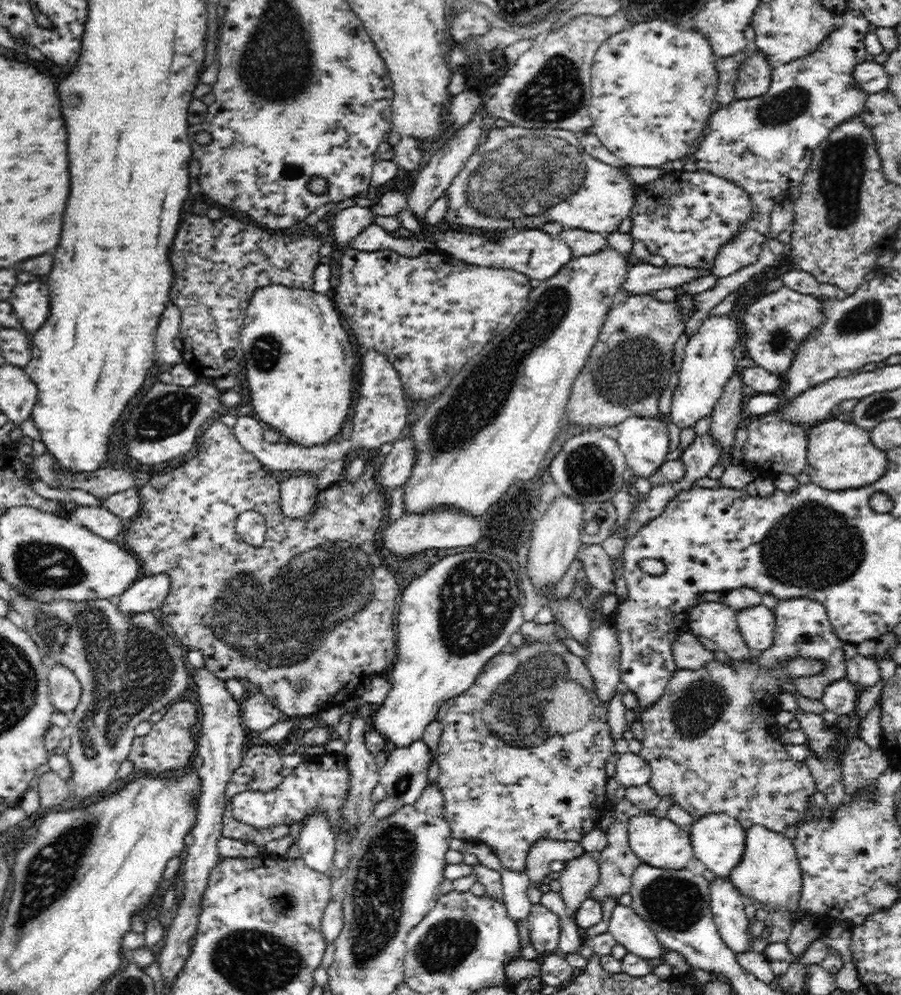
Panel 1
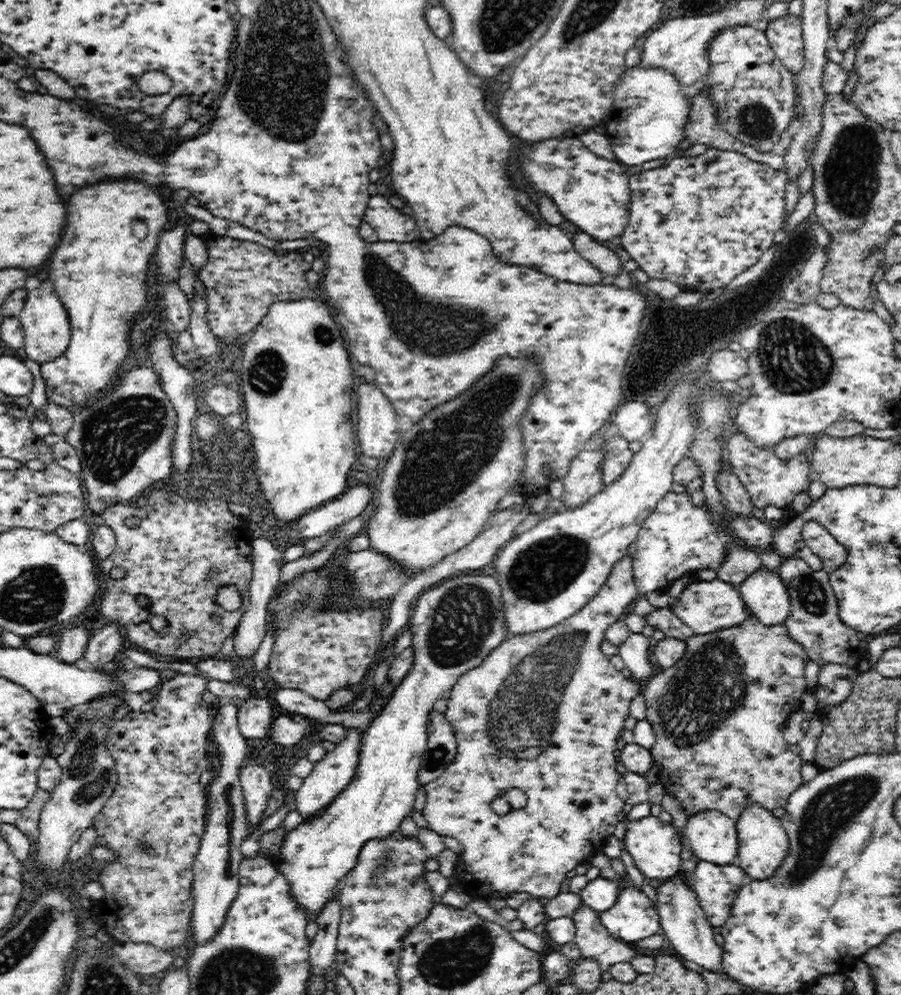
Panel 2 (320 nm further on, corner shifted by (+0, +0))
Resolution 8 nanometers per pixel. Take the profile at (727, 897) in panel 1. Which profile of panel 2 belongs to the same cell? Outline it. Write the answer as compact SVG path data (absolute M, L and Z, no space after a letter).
M699 860L692 874L693 889L712 926L721 927L728 918L741 886L751 878L736 863L719 865Z

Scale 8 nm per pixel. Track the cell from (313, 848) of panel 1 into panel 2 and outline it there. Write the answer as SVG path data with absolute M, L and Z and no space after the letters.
M355 728L346 729L346 738L336 744L334 750L327 752L325 757L314 763L313 770L303 780L303 783L295 794L297 810L304 821L309 821L325 808L338 796L347 784L354 778L354 772L358 768L360 760L360 746L362 746L364 731Z

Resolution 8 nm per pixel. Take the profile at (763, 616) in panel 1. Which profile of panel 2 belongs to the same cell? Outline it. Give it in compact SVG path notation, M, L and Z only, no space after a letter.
M762 566L738 586L739 594L749 615L754 615L762 624L782 624L790 614L791 601L786 585L780 579L779 571L770 571Z

